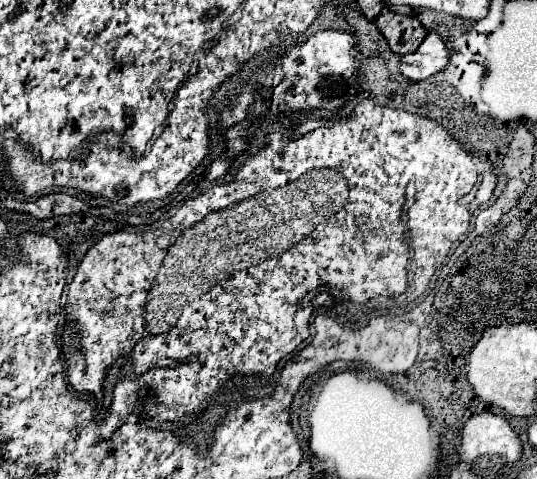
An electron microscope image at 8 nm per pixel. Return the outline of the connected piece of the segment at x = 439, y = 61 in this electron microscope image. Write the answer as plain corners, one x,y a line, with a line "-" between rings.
429,33
415,53
409,53
401,59
401,73
409,81
427,79
449,65
449,49
437,33

